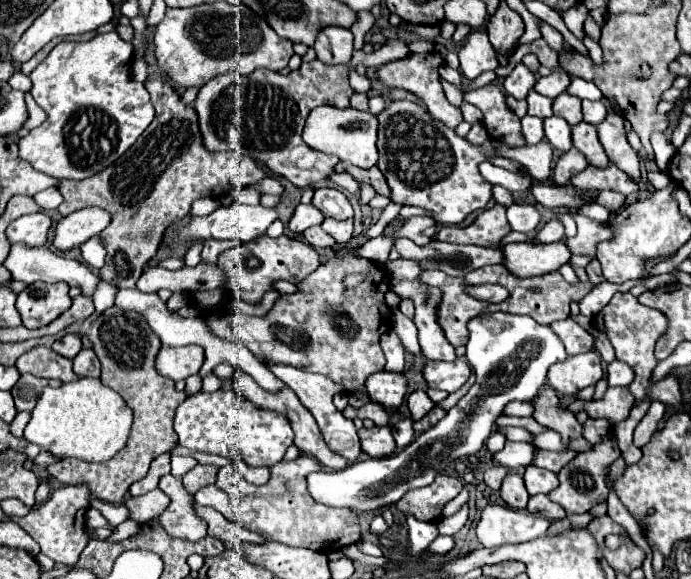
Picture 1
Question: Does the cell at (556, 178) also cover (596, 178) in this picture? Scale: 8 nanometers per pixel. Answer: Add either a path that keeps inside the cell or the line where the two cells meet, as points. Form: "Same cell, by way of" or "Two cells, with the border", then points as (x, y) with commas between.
Two cells, with the border (569, 184), (570, 179), (572, 177), (575, 177), (575, 174), (579, 174), (579, 172), (583, 172), (583, 170), (586, 170), (588, 165)

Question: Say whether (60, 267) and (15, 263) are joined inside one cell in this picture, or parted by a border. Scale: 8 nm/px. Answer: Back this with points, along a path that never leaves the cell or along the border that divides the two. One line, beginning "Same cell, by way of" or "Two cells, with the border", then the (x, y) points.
Same cell, by way of (37, 255)

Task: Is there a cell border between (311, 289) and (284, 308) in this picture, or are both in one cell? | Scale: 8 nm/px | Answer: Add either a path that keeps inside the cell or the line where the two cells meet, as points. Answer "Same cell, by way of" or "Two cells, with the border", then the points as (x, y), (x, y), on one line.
Same cell, by way of (317, 302)

